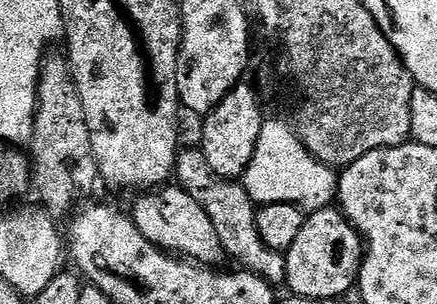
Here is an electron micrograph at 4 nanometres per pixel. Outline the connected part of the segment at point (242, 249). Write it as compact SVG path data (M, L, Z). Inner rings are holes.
M184 149L177 154L174 179L186 193L190 193L190 197L194 197L194 201L198 201L198 205L202 205L202 209L206 209L210 221L214 221L214 229L224 245L225 252L240 262L237 264L243 265L253 275L262 277L267 283L279 285L285 282L285 252L270 249L270 245L262 241L262 233L258 233L256 224L258 207L248 196L243 182L218 177L218 173L210 169L210 161L200 149Z

